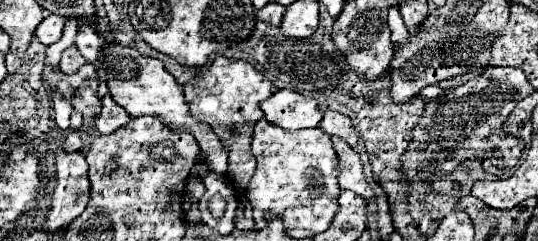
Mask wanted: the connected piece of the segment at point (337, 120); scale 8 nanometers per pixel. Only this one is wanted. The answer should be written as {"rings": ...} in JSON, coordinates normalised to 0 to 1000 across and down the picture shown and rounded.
{"rings":[[[604,461],[600,502],[593,510],[593,527],[608,552],[608,560],[630,560],[634,577],[641,577],[652,610],[664,610],[664,552],[652,519],[652,494],[638,469],[626,461]]]}

